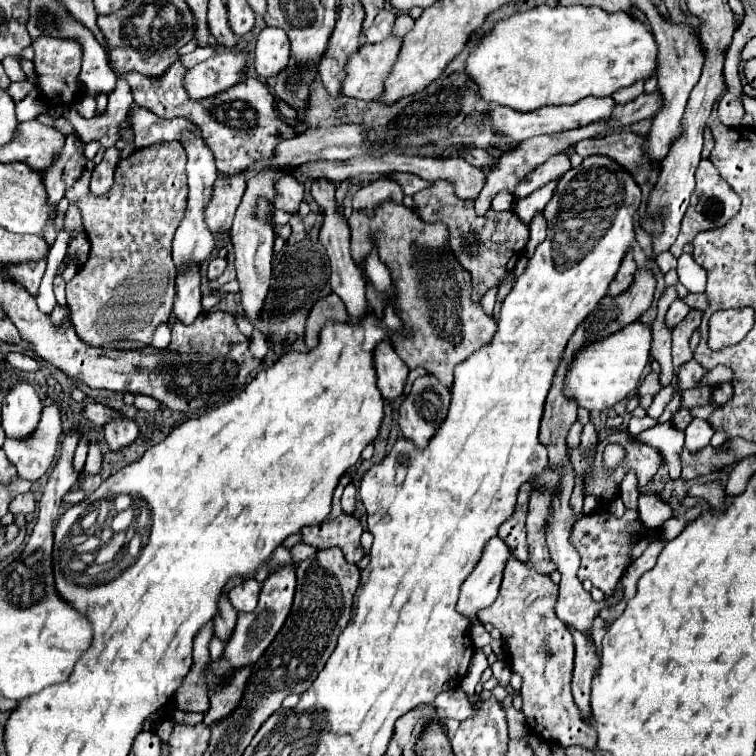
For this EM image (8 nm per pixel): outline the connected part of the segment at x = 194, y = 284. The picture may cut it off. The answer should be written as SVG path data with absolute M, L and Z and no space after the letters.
M190 268L188 274L180 274L176 278L176 298L174 298L174 316L182 324L194 322L202 312L200 304L200 272Z

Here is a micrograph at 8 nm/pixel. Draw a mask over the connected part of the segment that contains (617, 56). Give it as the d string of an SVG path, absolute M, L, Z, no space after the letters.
M542 4L496 22L470 50L464 72L476 82L478 94L486 104L502 104L518 112L530 112L542 106L574 104L586 96L612 96L622 86L650 78L656 70L656 48L654 36L644 24L624 12L608 14L602 8L592 6Z

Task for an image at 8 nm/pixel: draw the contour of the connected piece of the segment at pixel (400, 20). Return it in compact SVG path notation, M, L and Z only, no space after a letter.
M398 14L396 24L394 24L394 28L392 28L392 36L402 38L412 26L414 26L414 20L412 20L408 14Z

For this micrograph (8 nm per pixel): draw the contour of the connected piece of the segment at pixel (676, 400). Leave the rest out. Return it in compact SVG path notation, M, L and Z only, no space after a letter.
M674 374L670 386L674 388L674 396L672 396L672 400L666 404L666 408L664 408L662 416L658 418L658 422L666 422L666 420L670 420L670 418L682 408L682 390L678 390L678 374Z

